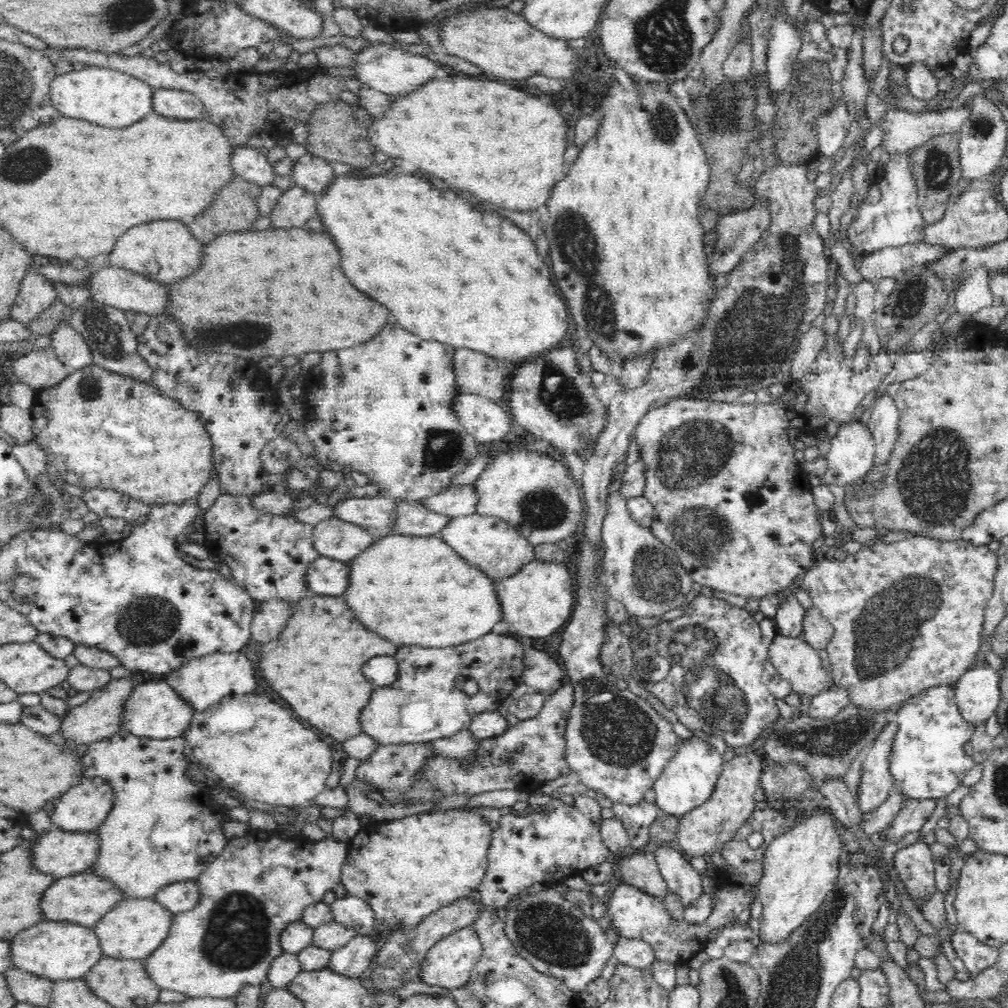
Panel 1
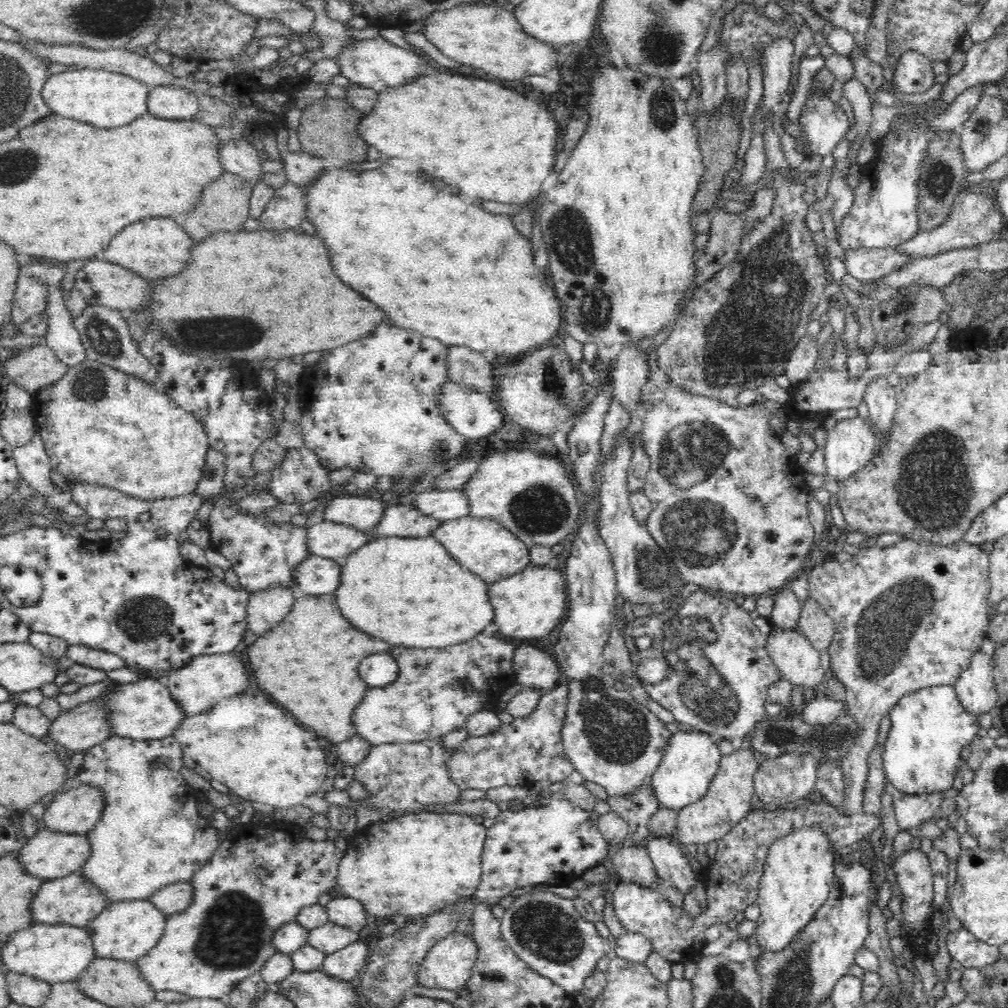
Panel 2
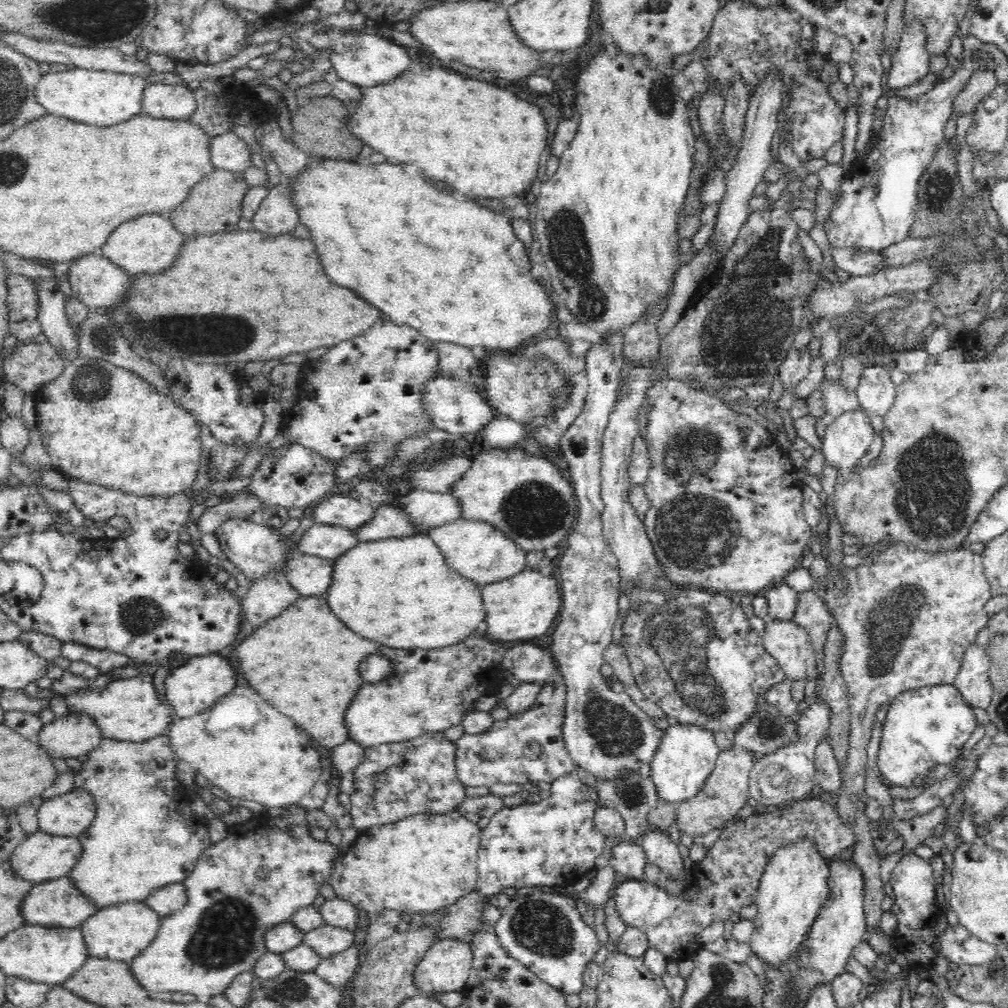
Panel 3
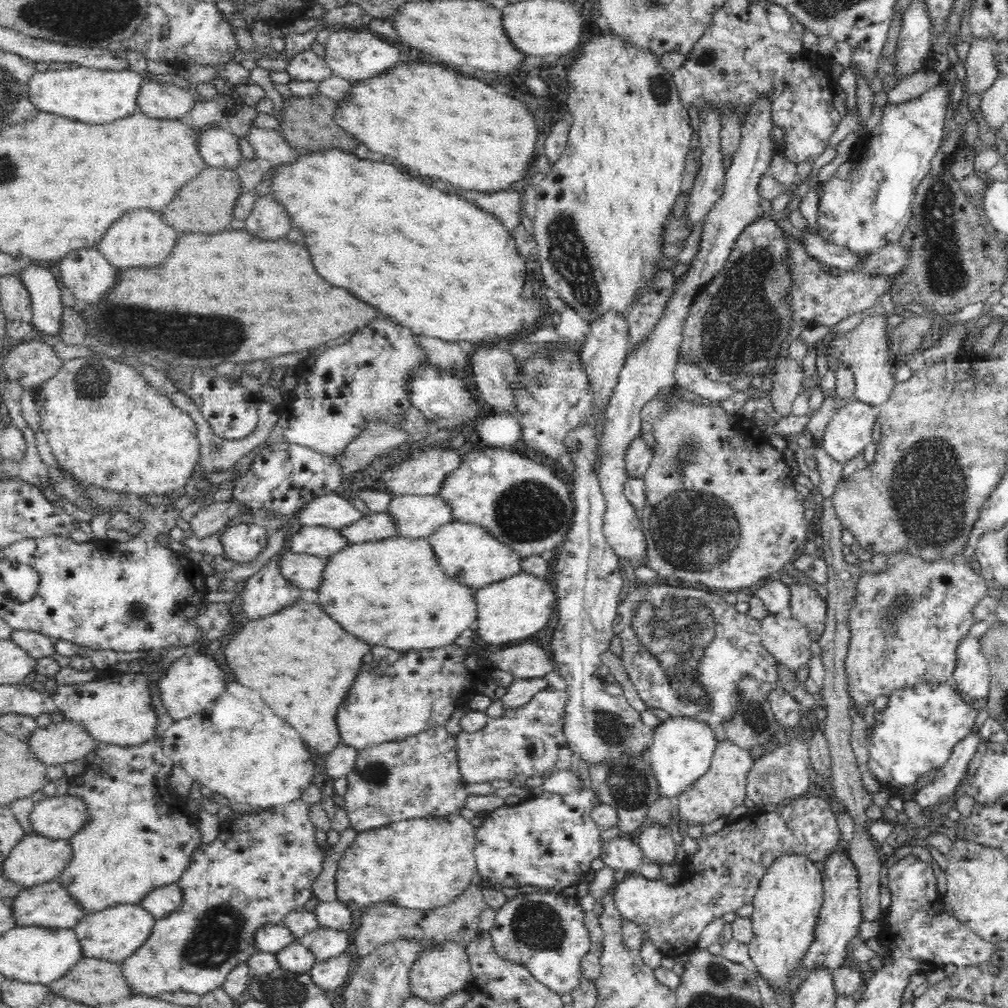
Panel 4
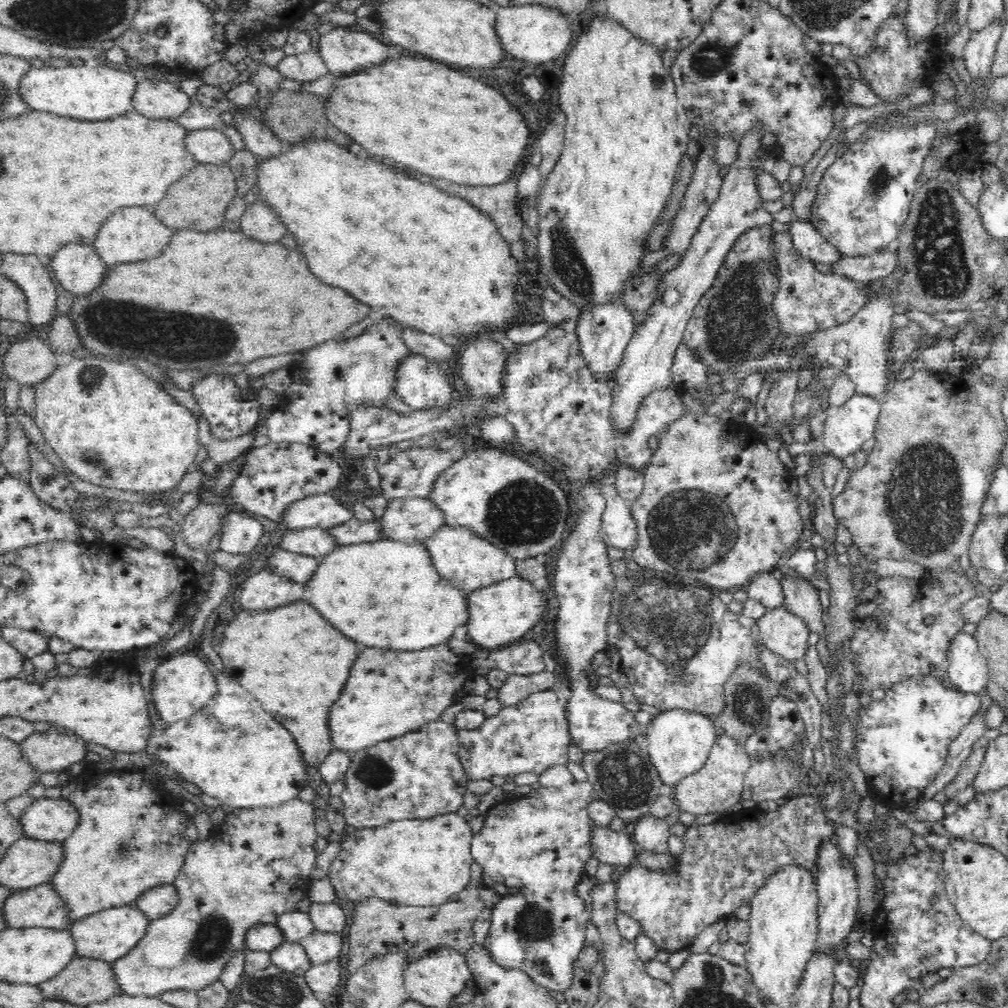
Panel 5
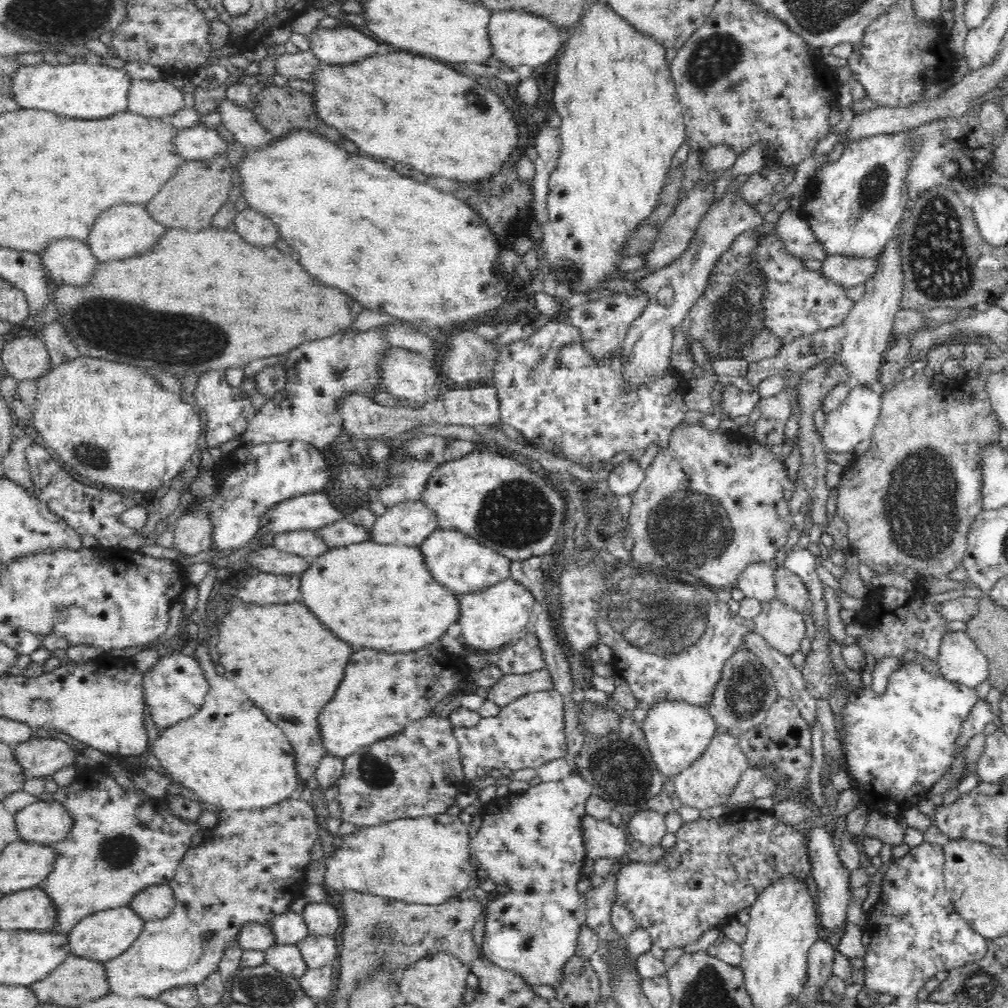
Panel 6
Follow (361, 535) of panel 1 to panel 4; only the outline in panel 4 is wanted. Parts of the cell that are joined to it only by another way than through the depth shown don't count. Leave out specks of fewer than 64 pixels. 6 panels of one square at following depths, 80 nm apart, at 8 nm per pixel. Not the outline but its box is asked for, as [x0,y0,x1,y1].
[290,526,350,558]

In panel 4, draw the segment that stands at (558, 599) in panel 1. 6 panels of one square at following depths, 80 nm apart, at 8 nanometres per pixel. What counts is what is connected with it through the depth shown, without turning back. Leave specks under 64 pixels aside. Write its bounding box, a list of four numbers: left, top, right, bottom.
[477,571,558,646]

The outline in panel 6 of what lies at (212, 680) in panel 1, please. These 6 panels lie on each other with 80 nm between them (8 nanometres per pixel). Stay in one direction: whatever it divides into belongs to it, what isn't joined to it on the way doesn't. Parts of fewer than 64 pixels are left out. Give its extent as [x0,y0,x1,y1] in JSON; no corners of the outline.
[143,650,210,730]

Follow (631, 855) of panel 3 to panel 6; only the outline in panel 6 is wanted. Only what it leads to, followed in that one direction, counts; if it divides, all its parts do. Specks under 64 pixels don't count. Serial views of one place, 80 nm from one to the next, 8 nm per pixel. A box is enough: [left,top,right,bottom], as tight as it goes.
[582,814,629,862]

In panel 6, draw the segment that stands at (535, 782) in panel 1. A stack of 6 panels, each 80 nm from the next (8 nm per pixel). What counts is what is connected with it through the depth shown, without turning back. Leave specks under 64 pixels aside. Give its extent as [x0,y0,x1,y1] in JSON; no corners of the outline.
[455,689,566,782]

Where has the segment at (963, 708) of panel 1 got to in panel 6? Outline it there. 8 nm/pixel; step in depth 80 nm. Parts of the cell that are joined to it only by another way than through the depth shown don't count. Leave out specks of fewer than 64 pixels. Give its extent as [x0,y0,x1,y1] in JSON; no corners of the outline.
[937,631,989,690]

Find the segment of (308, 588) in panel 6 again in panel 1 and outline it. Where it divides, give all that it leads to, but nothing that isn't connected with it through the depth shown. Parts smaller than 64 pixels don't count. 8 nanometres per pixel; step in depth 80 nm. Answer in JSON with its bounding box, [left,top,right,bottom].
[344,533,505,647]

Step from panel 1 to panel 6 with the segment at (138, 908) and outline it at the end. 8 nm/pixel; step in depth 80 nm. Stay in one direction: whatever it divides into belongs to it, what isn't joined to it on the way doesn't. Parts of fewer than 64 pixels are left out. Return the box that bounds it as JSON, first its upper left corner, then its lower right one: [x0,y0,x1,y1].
[68,905,146,962]

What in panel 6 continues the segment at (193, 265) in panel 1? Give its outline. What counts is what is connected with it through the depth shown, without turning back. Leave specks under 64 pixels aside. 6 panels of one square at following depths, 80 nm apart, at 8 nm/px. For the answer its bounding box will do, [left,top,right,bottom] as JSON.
[86,205,166,262]

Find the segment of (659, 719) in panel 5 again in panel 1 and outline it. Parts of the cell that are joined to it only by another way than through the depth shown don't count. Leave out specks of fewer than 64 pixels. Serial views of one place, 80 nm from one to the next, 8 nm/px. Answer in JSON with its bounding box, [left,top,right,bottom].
[654,736,724,819]

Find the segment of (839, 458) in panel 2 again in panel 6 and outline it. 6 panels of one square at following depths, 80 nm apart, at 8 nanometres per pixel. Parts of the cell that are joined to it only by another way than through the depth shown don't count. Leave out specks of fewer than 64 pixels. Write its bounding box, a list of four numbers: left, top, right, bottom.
[821,383,881,454]

